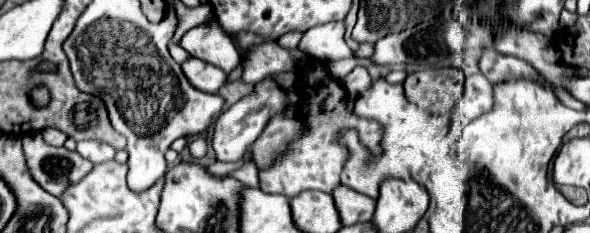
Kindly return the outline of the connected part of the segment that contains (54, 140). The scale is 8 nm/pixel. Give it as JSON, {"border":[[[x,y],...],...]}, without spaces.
{"border":[[[42,129],[40,133],[42,133],[42,137],[44,137],[46,143],[56,145],[56,147],[64,145],[64,141],[66,141],[66,135],[62,131],[58,131],[58,129]]]}

